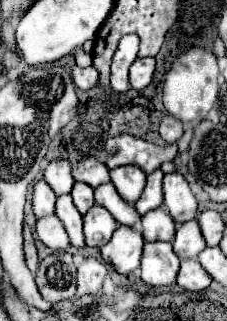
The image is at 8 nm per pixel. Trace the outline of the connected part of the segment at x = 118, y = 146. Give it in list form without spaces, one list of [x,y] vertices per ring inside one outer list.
[[[121,133],[117,137],[109,137],[101,145],[101,151],[109,169],[115,169],[119,165],[137,165],[145,173],[151,173],[159,169],[163,161],[173,161],[173,157],[177,155],[177,143],[159,147],[133,135]]]

